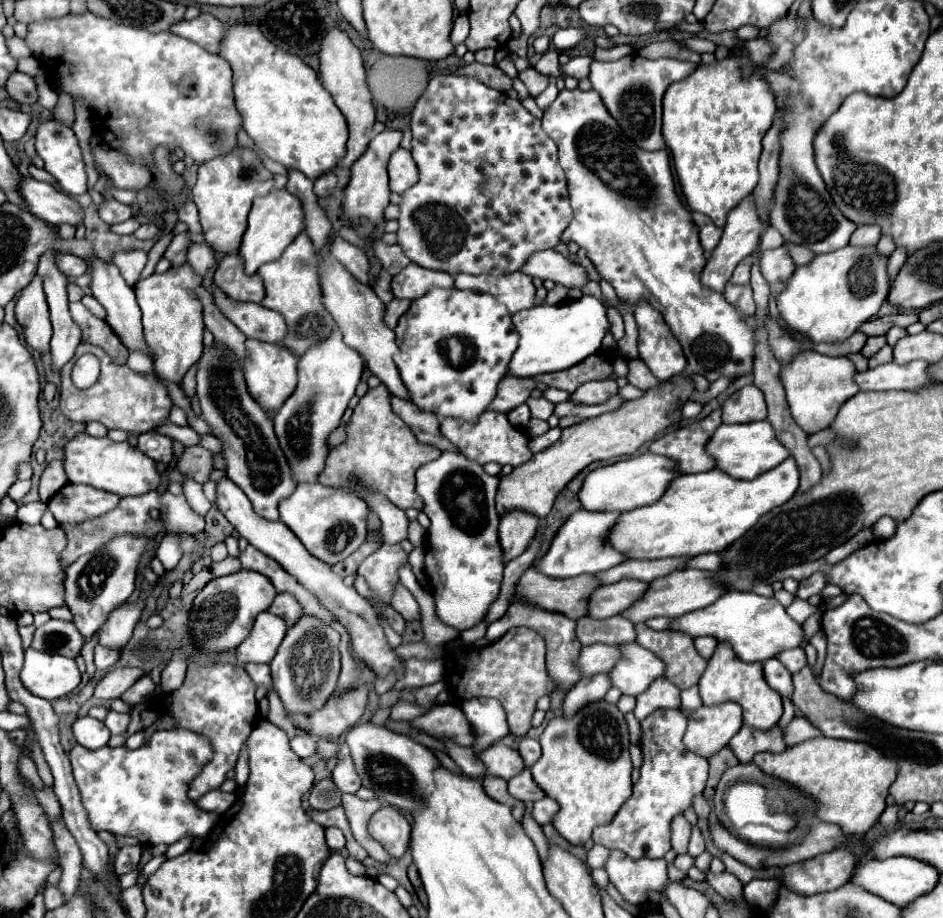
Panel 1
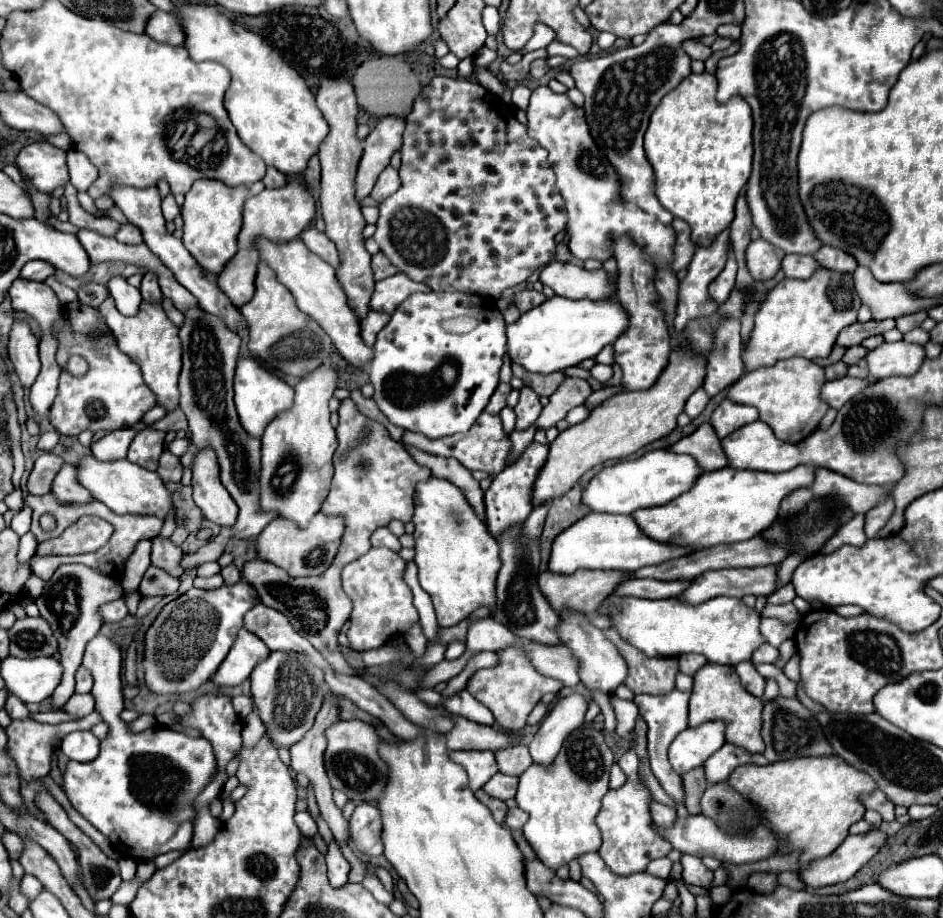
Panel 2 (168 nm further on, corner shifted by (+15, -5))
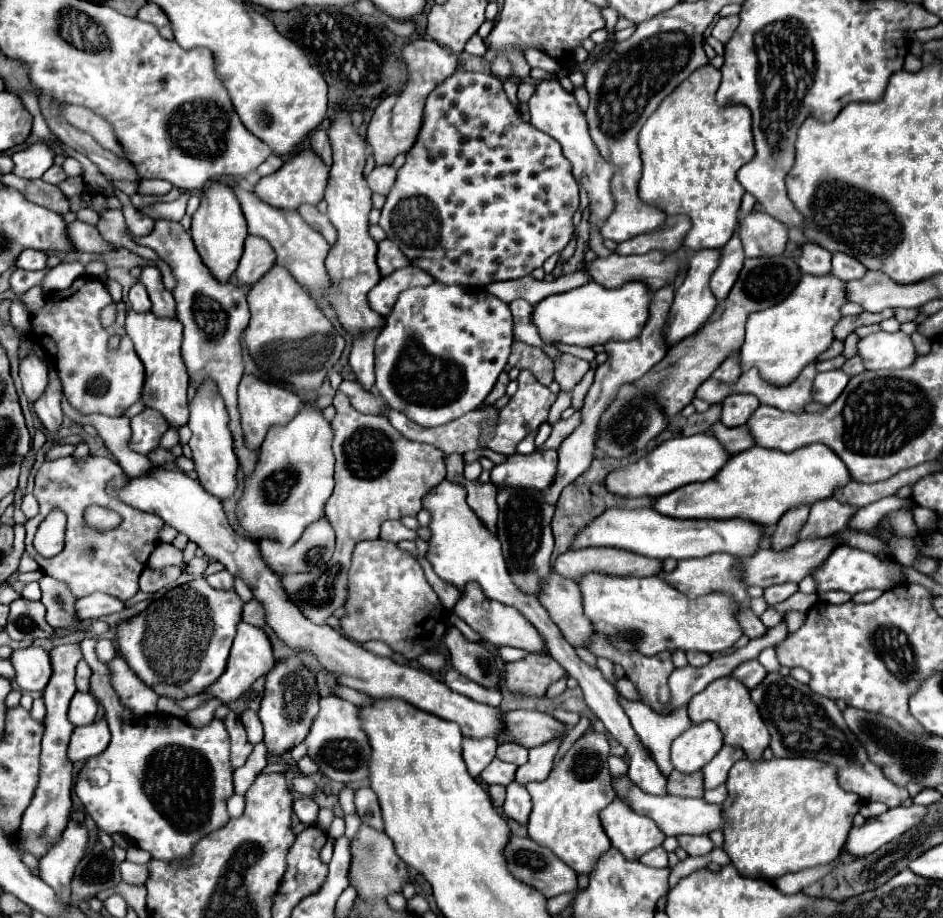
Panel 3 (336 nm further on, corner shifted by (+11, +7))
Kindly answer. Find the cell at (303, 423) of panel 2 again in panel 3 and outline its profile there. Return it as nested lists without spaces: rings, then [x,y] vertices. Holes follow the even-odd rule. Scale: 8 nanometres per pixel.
[[[309,404],[303,406],[303,410],[285,426],[275,426],[269,430],[265,436],[257,464],[251,474],[245,476],[245,486],[243,486],[243,496],[237,502],[237,520],[241,528],[255,540],[261,538],[273,538],[281,544],[295,544],[305,528],[313,524],[317,518],[323,518],[325,504],[329,496],[333,494],[333,450],[331,450],[331,440],[333,440],[333,430],[331,424],[323,418],[319,410],[309,410]]]

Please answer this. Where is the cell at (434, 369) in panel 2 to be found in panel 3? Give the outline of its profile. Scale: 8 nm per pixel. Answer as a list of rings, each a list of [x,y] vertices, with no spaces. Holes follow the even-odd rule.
[[[433,282],[431,286],[425,288],[413,288],[413,290],[405,290],[399,300],[395,302],[391,314],[385,318],[385,328],[379,332],[377,342],[375,342],[375,374],[377,374],[377,388],[381,392],[381,396],[385,398],[385,402],[405,414],[409,420],[421,424],[421,426],[441,426],[447,424],[471,410],[475,410],[479,404],[483,404],[485,396],[491,392],[491,388],[497,382],[497,376],[503,372],[507,358],[511,354],[511,344],[513,344],[513,318],[509,314],[509,306],[505,302],[501,302],[497,296],[489,296],[485,294],[483,288],[465,288],[465,286],[445,286],[439,282]]]

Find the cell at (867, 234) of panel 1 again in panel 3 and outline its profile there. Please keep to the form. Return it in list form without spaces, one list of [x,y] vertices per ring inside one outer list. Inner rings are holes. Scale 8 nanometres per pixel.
[[[833,254],[833,274],[843,282],[851,282],[865,276],[865,266],[847,254]]]

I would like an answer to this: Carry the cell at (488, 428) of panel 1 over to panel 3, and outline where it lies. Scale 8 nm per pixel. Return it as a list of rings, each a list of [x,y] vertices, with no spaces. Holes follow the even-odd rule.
[[[389,406],[381,408],[381,414],[407,438],[407,440],[415,440],[415,442],[423,442],[423,444],[433,444],[435,448],[443,450],[445,454],[465,454],[469,450],[477,450],[477,438],[481,432],[481,424],[483,422],[495,422],[497,420],[497,410],[489,408],[489,410],[473,410],[467,412],[465,416],[451,420],[449,424],[437,426],[437,428],[423,428],[415,422],[411,422],[409,418],[405,418],[405,414],[391,410]]]

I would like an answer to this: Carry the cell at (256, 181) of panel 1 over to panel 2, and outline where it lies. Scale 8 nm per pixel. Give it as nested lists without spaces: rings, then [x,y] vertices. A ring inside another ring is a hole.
[[[201,178],[195,180],[191,190],[185,194],[181,206],[183,218],[183,244],[191,256],[205,266],[205,270],[217,274],[221,266],[237,252],[237,234],[241,230],[241,210],[249,198],[249,186],[227,186],[219,180]]]

